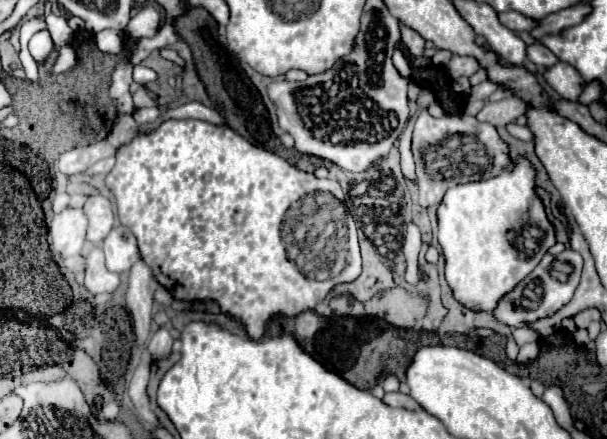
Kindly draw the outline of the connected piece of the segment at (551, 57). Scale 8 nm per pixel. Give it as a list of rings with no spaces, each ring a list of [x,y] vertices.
[[[541,44],[529,46],[529,60],[535,62],[535,64],[539,64],[539,66],[545,66],[545,68],[555,66],[559,62],[559,58],[549,48],[545,48]]]

